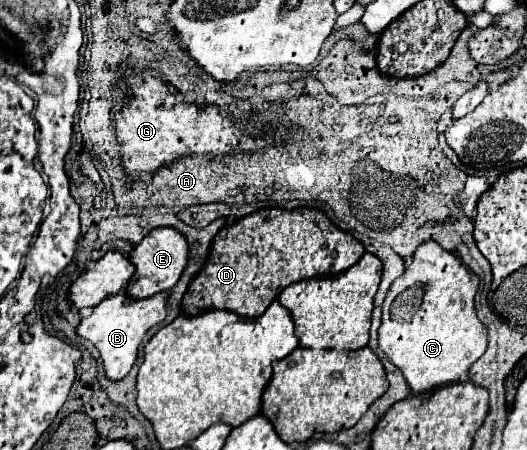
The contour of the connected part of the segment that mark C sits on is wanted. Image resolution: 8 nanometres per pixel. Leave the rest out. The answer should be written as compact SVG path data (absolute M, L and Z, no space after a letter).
M426 240L416 248L412 264L390 286L386 300L382 304L378 346L390 358L390 362L400 368L414 396L434 390L436 386L446 386L450 382L466 380L470 366L484 354L488 344L488 334L486 334L486 326L478 320L474 310L474 296L478 284L480 284L478 276L456 254L442 250L442 246L434 240Z

